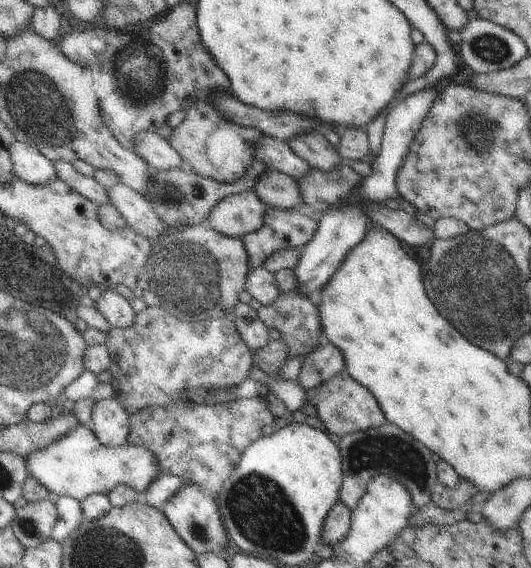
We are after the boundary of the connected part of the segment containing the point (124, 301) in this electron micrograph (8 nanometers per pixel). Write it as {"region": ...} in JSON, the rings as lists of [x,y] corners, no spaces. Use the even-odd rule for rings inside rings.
{"region":[[[105,289],[95,302],[94,309],[103,315],[112,328],[127,328],[133,325],[135,313],[127,296],[123,296],[114,289]]]}

